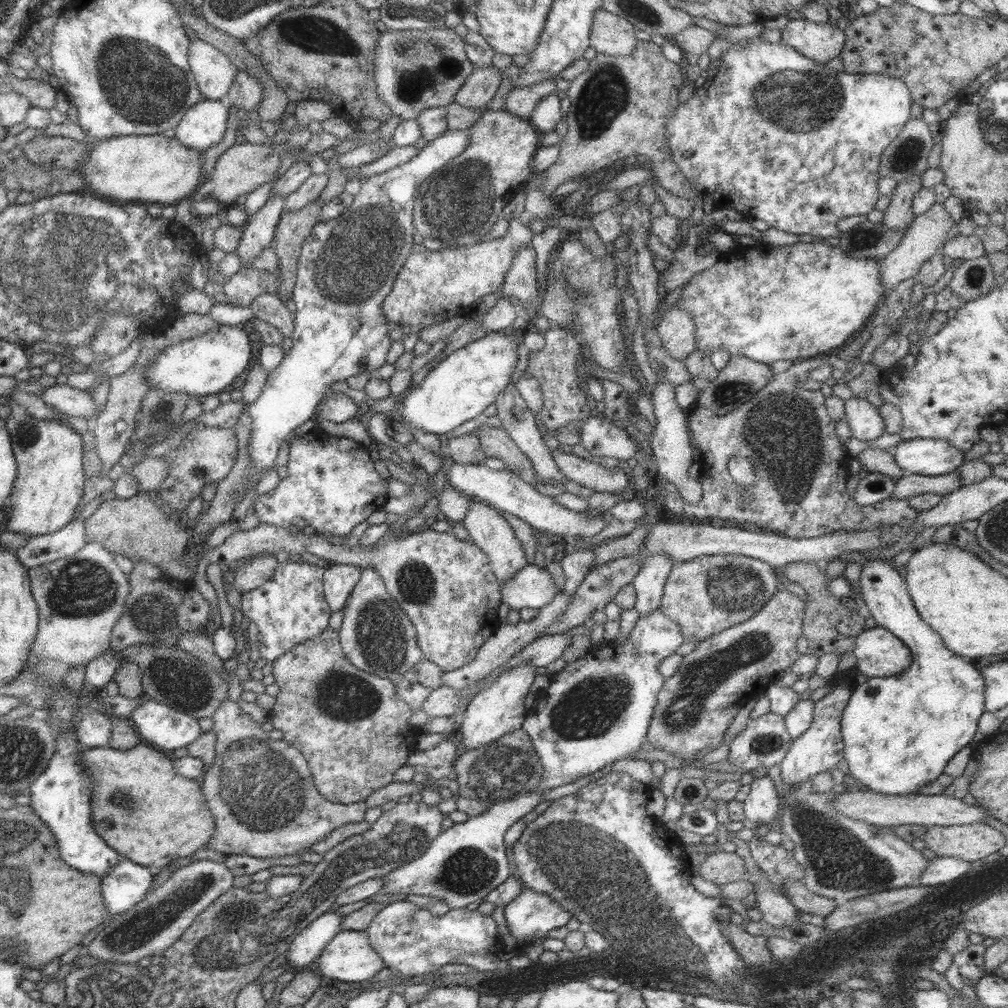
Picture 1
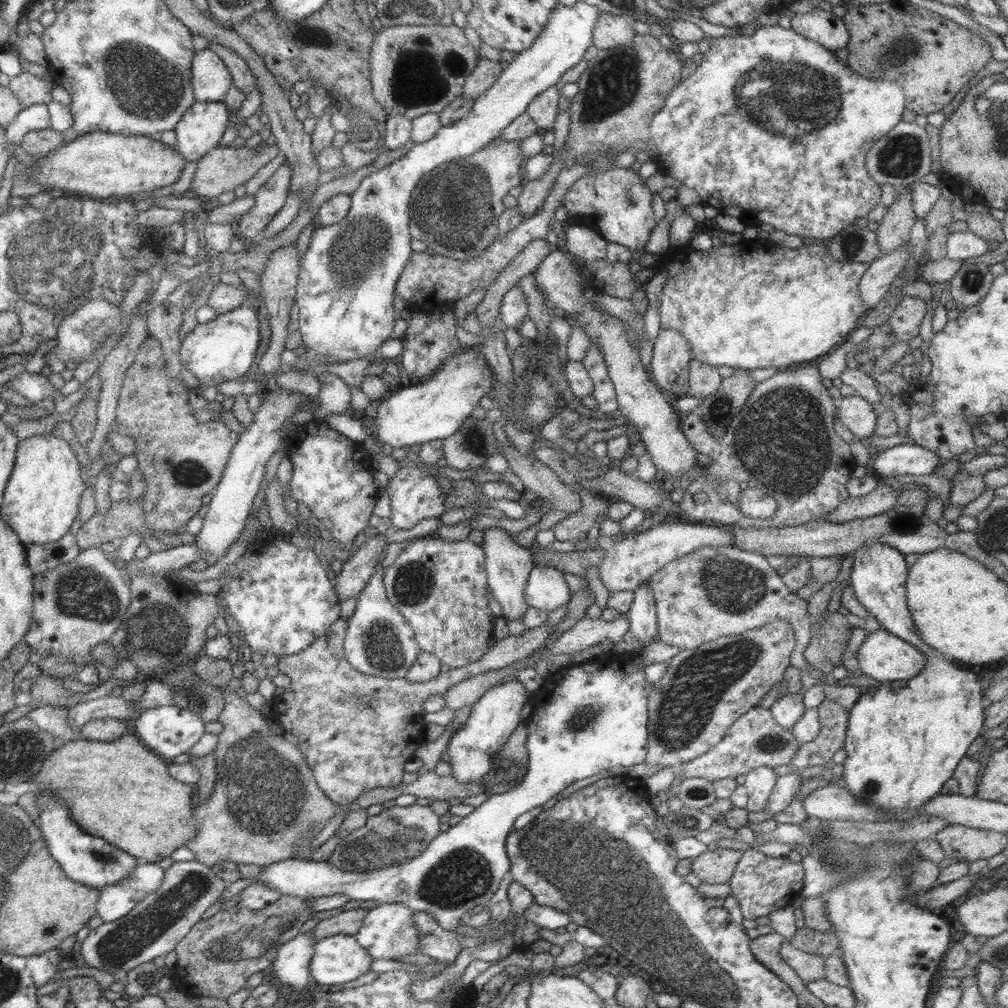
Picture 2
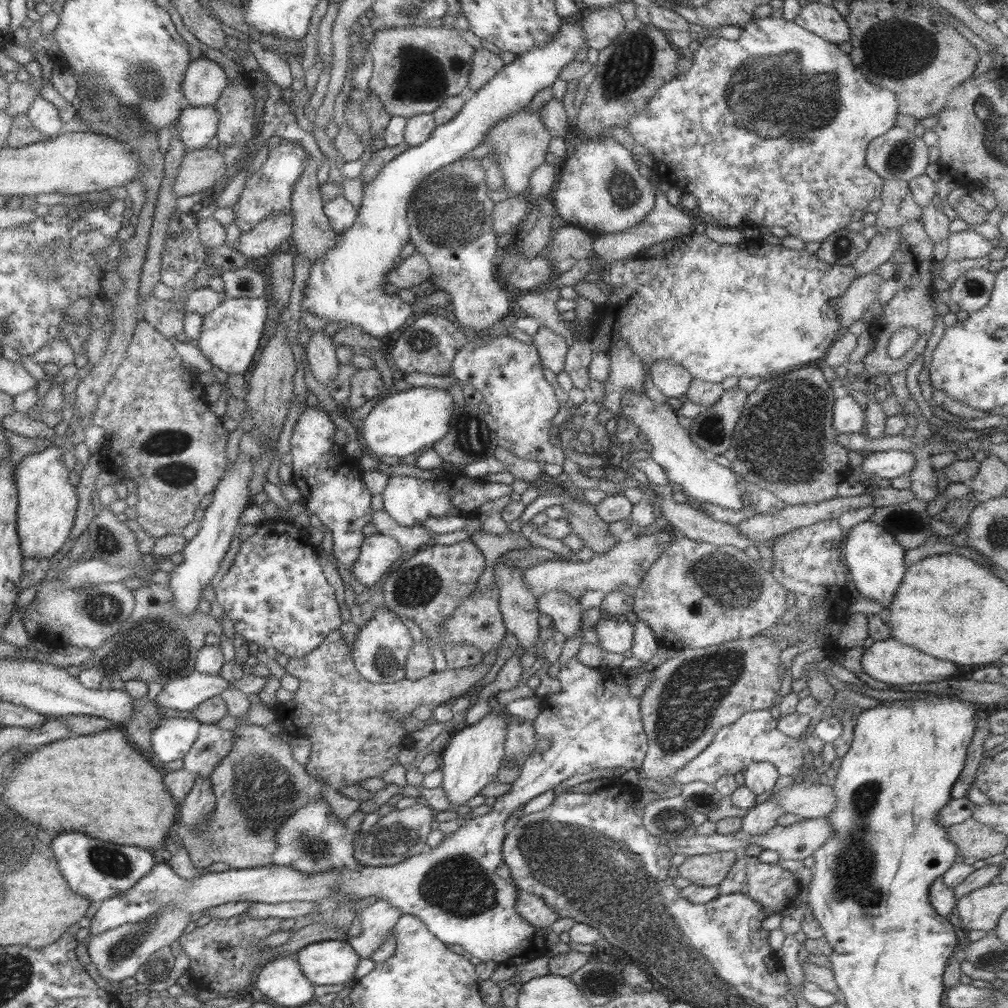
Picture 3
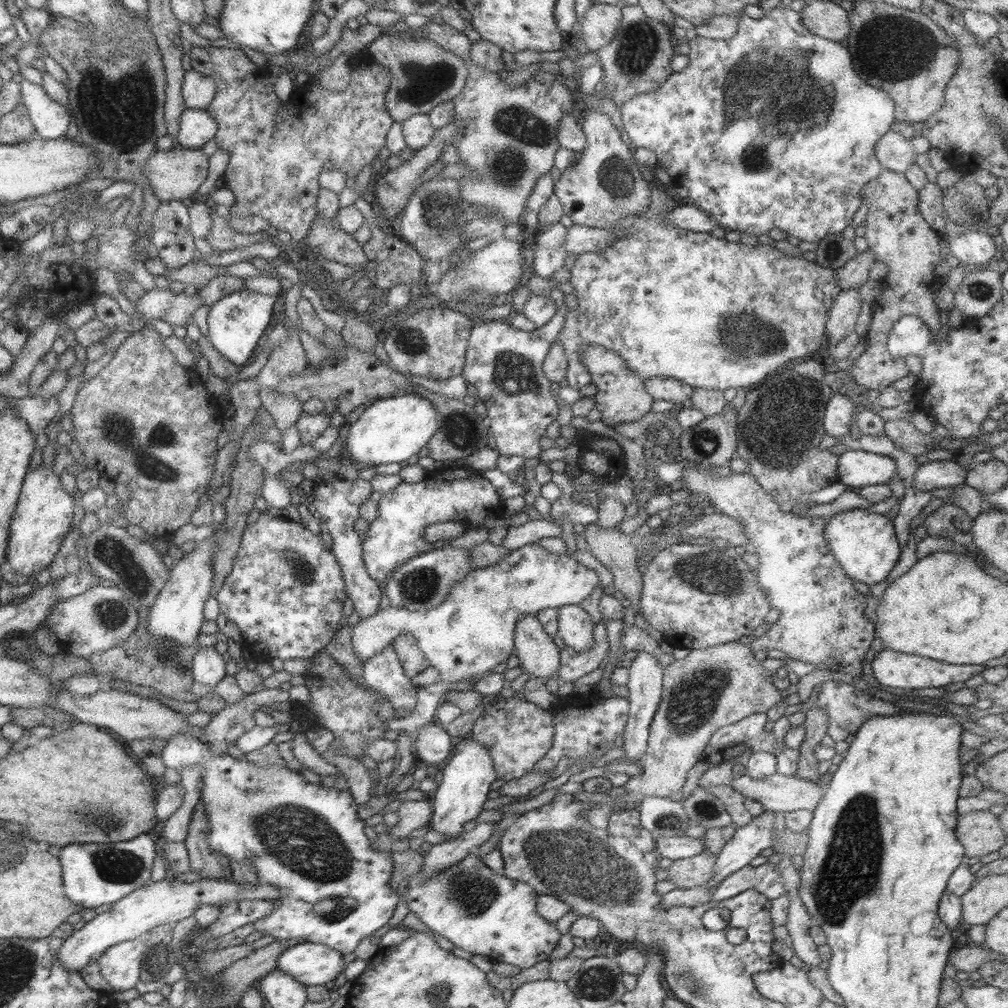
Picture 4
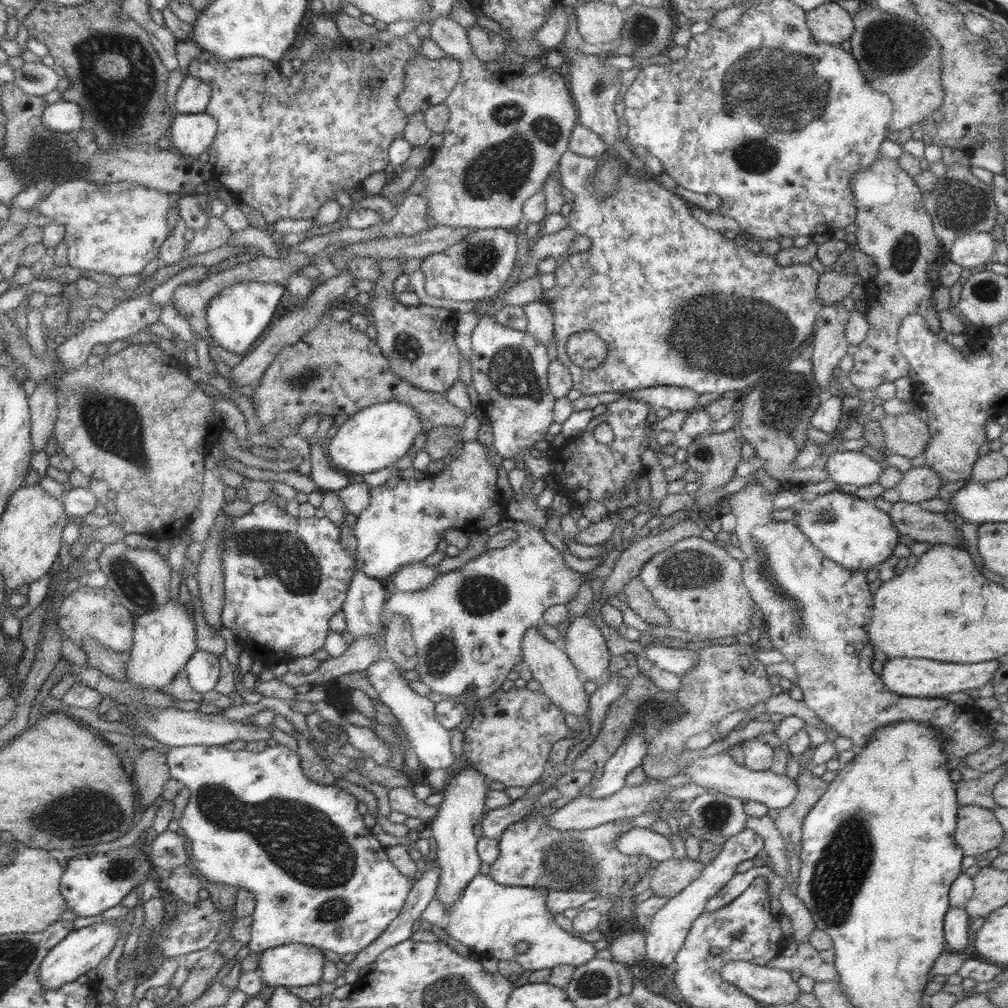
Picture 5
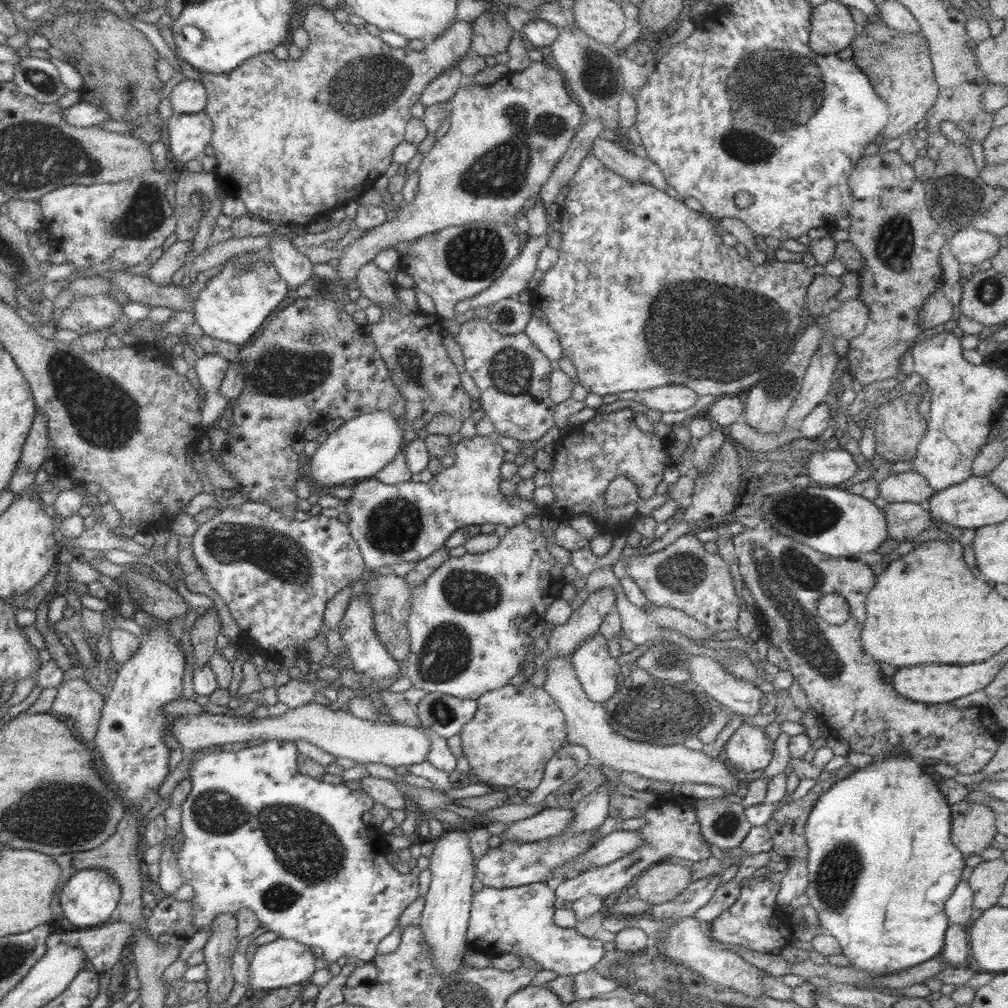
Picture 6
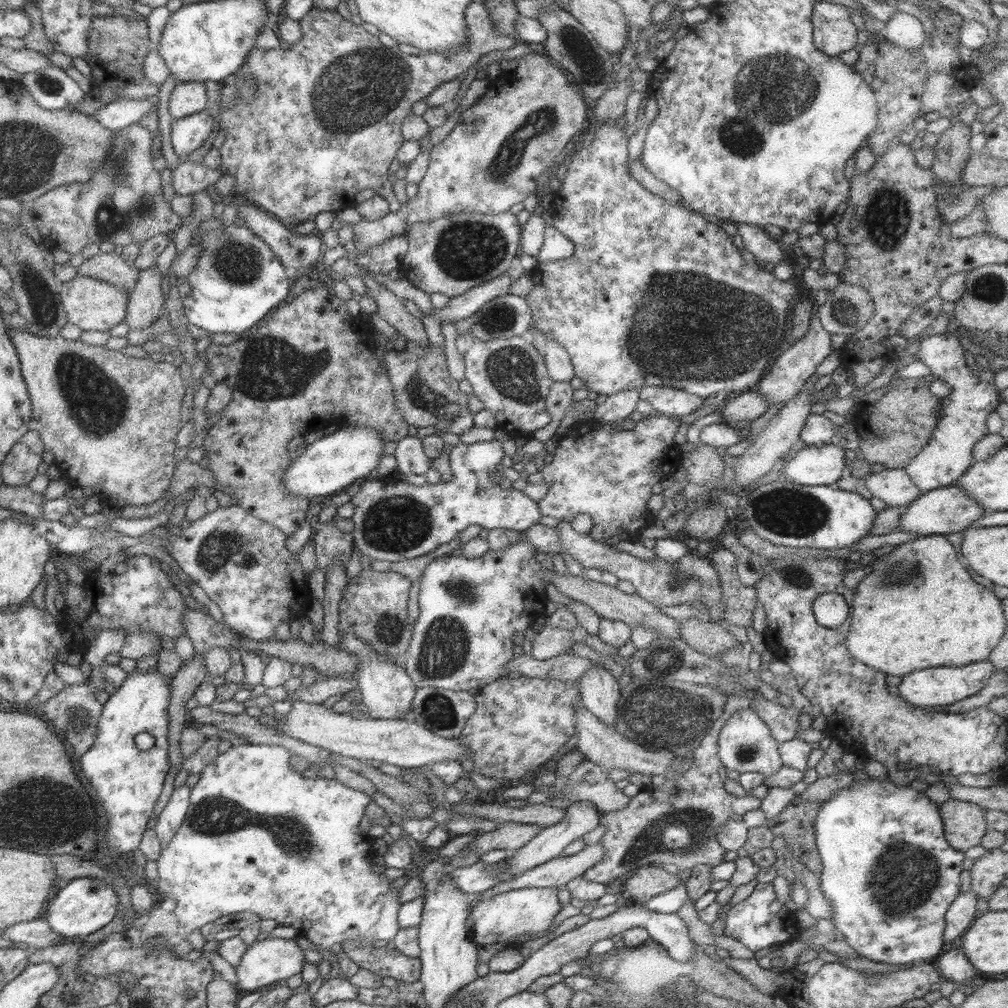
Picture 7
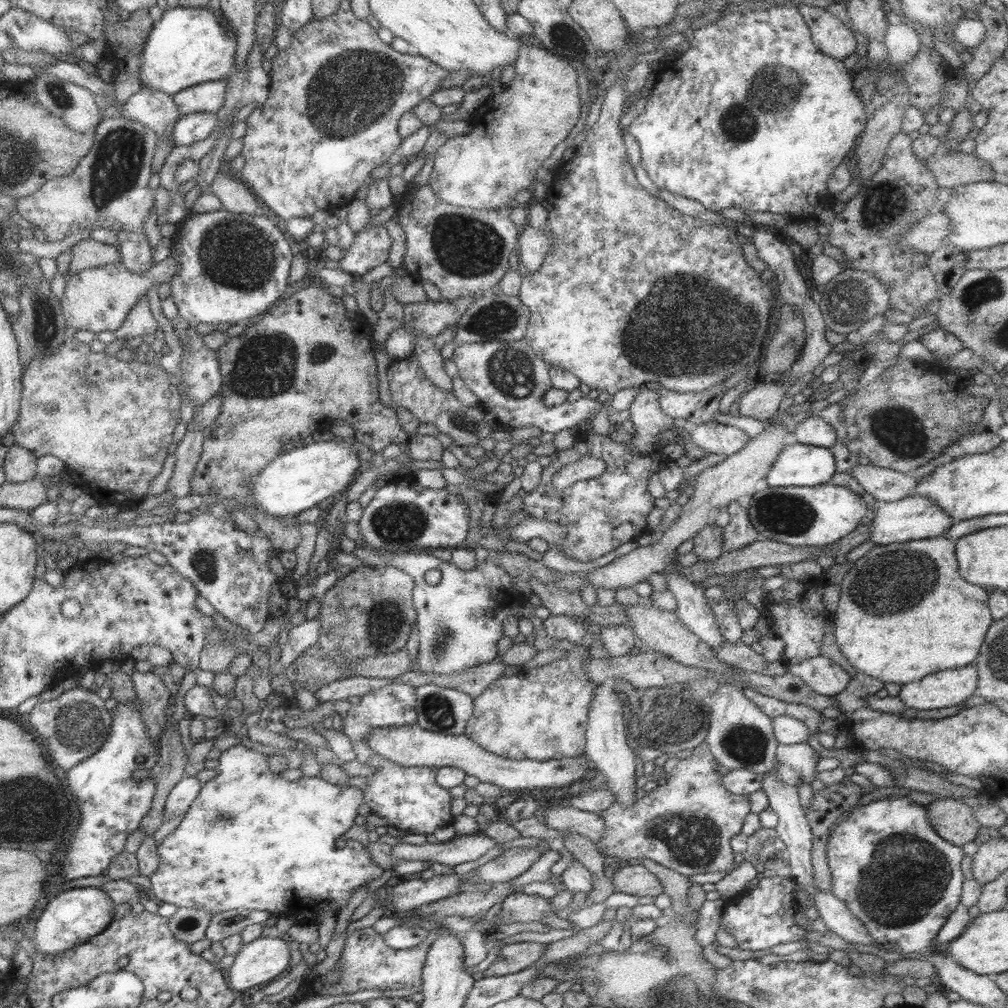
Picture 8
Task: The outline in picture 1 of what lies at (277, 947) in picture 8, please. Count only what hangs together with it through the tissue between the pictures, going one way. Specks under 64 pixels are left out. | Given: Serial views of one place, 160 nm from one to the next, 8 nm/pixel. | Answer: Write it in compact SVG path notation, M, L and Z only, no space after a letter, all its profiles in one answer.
M344 930L335 934L323 947L316 962L320 972L317 974L334 983L369 981L384 967L364 931Z

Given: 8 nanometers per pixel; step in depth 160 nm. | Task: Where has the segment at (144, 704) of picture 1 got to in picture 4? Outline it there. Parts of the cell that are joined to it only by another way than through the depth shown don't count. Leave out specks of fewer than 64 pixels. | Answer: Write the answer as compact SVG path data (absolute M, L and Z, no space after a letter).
M175 733L162 748L162 763L167 768L174 768L177 772L183 767L197 767L201 772L206 773L203 781L204 788L201 789L199 801L205 805L206 820L209 821L209 834L206 834L207 846L209 850L213 850L215 854L221 854L227 858L229 862L243 862L249 860L255 870L257 882L263 886L273 886L278 890L278 898L273 901L273 911L269 915L265 915L263 919L253 922L253 930L263 933L262 936L271 935L278 939L301 939L312 943L319 943L329 948L338 950L340 953L347 954L356 950L359 943L367 941L371 938L371 933L375 932L384 925L387 925L397 904L398 894L391 891L389 886L389 878L392 872L392 856L383 852L375 851L371 847L371 843L363 833L365 823L357 817L355 810L357 803L353 801L349 790L337 790L335 788L317 786L304 782L300 772L291 770L286 766L253 766L244 759L235 759L231 755L225 753L214 754L210 752L208 744L201 744L196 738L189 733Z

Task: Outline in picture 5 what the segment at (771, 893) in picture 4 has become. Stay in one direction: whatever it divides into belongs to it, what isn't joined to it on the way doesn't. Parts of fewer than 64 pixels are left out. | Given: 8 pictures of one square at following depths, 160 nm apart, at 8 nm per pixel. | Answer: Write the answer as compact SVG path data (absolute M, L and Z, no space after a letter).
M753 866L750 870L746 872L735 873L734 876L723 886L723 889L712 898L707 900L705 911L711 912L715 911L717 908L726 906L729 902L732 902L741 892L744 892L749 884L761 877L767 881L769 884L773 878L772 868L767 866Z

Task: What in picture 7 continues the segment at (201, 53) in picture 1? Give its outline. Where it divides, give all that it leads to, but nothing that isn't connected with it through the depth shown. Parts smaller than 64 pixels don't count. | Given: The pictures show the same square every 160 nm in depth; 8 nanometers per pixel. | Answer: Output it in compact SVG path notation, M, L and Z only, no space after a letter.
M175 82L168 98L168 112L171 119L180 119L203 111L207 102L203 82Z

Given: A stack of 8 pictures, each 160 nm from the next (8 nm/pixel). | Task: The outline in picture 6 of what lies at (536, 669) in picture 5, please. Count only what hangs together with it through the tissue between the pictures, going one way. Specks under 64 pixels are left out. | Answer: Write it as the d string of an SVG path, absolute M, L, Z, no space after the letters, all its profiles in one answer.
M553 656L544 667L546 675L542 687L563 713L567 744L578 744L585 748L595 764L609 766L620 772L635 772L653 781L719 786L725 793L740 788L739 781L727 770L721 757L713 758L700 750L689 750L682 743L658 745L637 742L615 733L607 722L602 704L587 698L569 658Z

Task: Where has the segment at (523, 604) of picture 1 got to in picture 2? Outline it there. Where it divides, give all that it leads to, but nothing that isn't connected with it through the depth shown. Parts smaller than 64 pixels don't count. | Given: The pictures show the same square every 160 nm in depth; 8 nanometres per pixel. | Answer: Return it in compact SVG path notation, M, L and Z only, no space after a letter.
M533 565L523 587L525 604L547 612L566 603L571 594L563 572L545 565Z

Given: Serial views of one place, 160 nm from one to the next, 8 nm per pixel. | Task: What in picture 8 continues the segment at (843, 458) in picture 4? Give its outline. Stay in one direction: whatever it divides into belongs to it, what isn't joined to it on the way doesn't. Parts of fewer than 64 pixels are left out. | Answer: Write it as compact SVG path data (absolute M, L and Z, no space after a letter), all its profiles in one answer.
M800 443L785 444L761 485L817 486L829 483L835 472L835 458L831 451Z

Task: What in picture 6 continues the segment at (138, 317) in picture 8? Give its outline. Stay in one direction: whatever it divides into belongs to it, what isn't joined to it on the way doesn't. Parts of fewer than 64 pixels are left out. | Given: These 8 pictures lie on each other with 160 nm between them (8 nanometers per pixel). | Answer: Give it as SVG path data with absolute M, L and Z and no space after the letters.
M176 240L171 246L165 249L157 260L148 265L146 276L153 284L166 285L171 283L170 278L173 272L180 268L180 264L186 260L191 247L191 241Z

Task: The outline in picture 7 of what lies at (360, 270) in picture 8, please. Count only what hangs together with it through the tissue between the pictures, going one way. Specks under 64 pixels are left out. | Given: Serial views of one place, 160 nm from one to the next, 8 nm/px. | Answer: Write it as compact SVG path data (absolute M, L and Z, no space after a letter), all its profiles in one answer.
M405 235L393 236L389 240L376 244L373 248L357 254L354 262L364 266L373 274L386 274L399 269L401 258L408 249L408 238Z

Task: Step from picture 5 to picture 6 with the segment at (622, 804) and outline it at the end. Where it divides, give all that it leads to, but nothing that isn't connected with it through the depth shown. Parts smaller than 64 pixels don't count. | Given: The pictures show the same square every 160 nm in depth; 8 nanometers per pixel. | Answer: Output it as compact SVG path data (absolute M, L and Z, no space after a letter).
M543 808L526 819L509 823L502 842L538 842L557 837L568 827L574 812L566 808Z

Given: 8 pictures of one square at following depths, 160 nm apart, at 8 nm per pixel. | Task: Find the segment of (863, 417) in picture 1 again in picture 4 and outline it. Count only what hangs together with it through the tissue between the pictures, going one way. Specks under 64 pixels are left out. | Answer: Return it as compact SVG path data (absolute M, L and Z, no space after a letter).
M834 391L823 412L823 432L830 437L847 438L849 426L853 420L853 404L848 397Z

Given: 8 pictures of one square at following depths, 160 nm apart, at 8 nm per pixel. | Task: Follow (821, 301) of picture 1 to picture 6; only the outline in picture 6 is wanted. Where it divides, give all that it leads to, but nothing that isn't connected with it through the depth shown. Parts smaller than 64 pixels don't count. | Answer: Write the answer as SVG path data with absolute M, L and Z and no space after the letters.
M588 153L585 158L577 166L577 171L573 174L573 177L569 179L566 184L569 188L569 192L565 196L563 205L560 206L560 213L558 214L559 224L561 226L561 242L558 252L558 259L555 264L544 272L543 278L538 282L537 288L530 290L530 302L533 305L537 305L542 310L543 317L546 318L547 324L551 329L555 331L558 336L564 356L567 356L571 360L571 364L575 367L575 373L577 373L577 383L583 386L587 393L598 395L599 397L605 395L615 395L617 393L625 393L628 391L636 392L646 389L655 389L664 385L676 385L685 386L689 388L698 397L704 395L712 395L715 398L727 396L727 395L743 395L749 391L756 383L763 379L764 376L769 376L771 370L775 372L781 367L781 364L785 363L785 359L788 357L789 348L793 344L793 338L797 336L797 328L801 324L801 314L804 313L803 306L805 304L805 292L813 277L816 275L813 273L813 267L807 266L805 263L789 262L789 261L773 261L772 263L765 261L759 265L753 265L753 262L749 261L747 257L743 257L735 251L735 247L729 247L723 245L719 232L715 231L716 223L713 220L707 220L705 216L701 216L700 212L691 210L683 204L683 200L678 197L671 197L665 193L665 191L659 190L651 185L643 184L639 181L630 181L615 174L615 172L609 171L609 169L603 167L592 154Z

